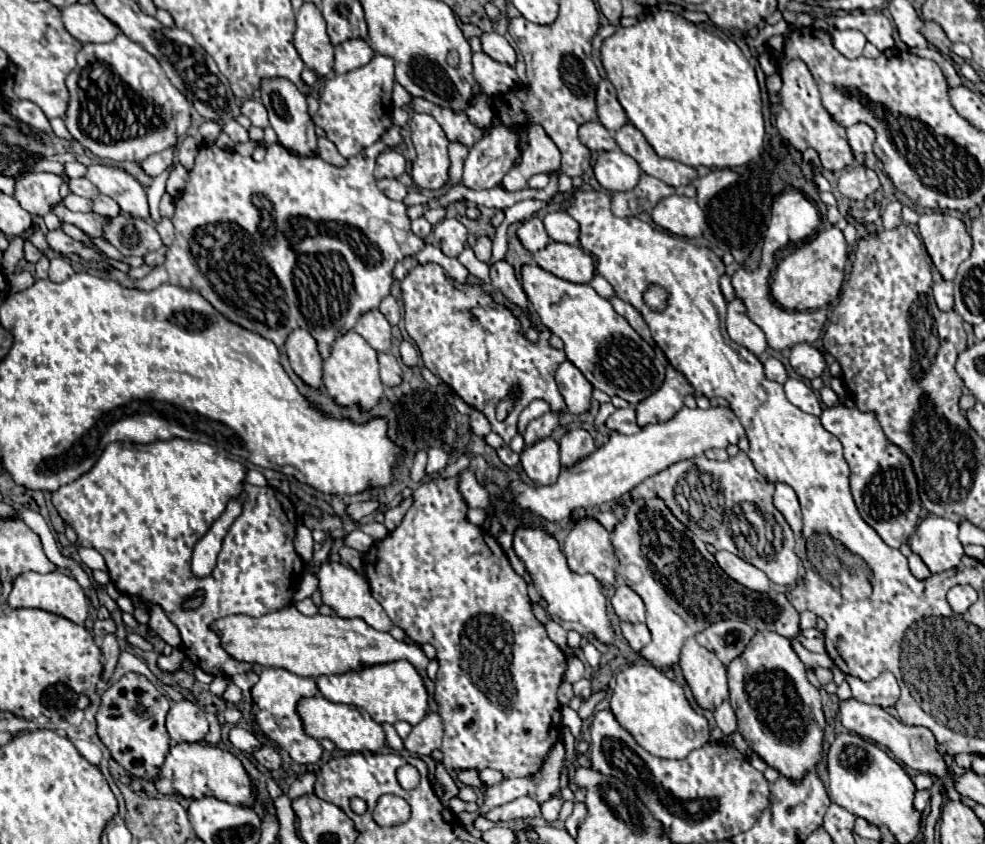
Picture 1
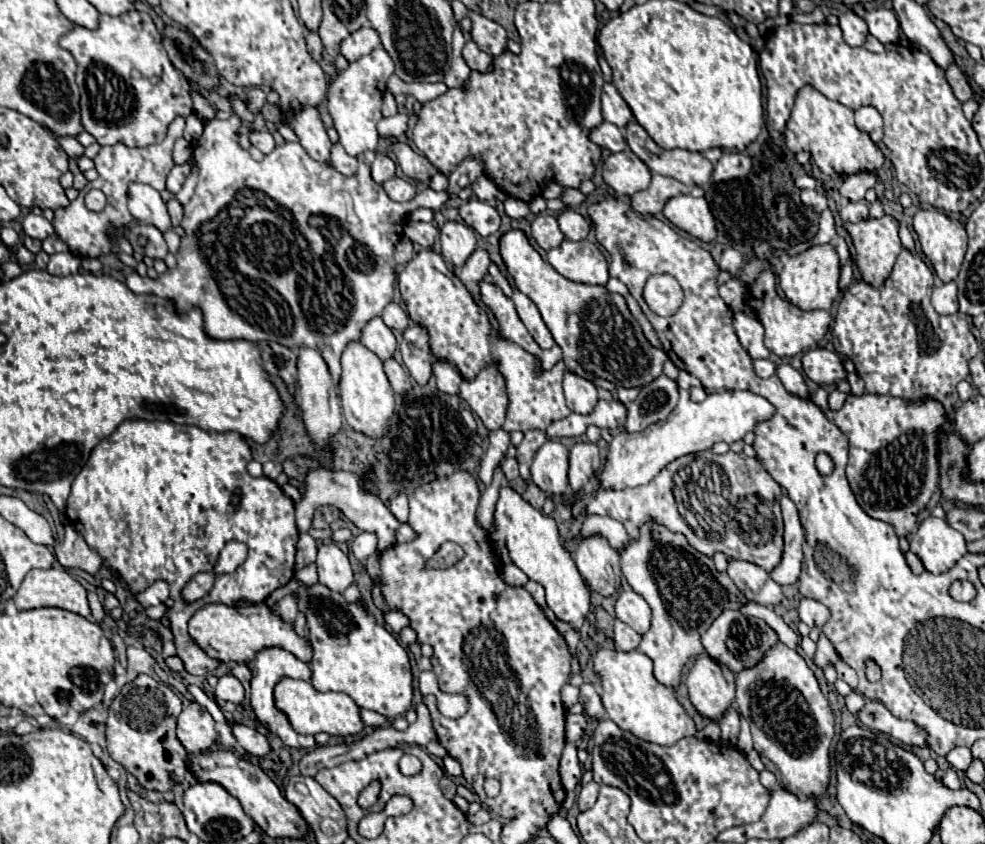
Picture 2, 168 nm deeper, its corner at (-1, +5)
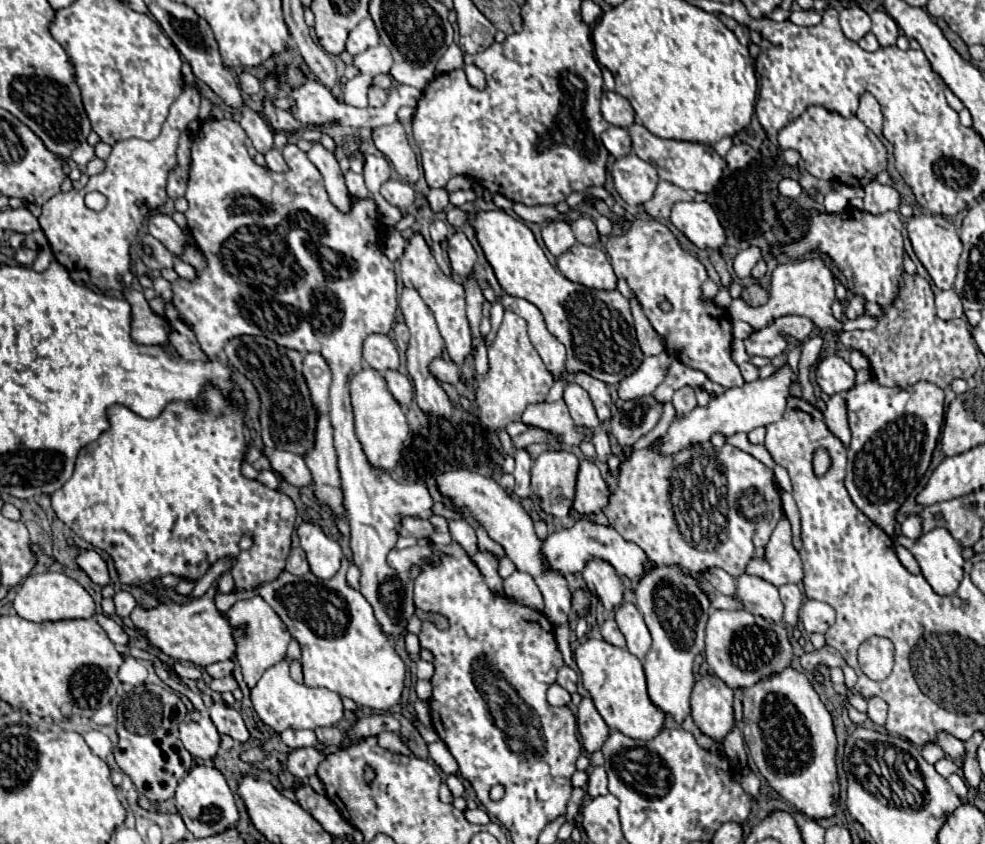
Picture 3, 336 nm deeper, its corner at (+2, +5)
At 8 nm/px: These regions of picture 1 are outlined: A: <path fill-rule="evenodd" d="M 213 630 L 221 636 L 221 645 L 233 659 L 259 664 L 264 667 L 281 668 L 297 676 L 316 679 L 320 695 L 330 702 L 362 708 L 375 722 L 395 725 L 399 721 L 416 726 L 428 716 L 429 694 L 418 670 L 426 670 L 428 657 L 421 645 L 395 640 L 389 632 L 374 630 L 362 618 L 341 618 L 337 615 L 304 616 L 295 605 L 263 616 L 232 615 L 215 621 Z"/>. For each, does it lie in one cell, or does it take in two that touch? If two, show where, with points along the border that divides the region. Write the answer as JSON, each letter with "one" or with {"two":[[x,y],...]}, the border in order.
{"A":{"two":[[417,670],[406,659],[399,659],[369,665],[358,671],[321,675],[316,679]]}}

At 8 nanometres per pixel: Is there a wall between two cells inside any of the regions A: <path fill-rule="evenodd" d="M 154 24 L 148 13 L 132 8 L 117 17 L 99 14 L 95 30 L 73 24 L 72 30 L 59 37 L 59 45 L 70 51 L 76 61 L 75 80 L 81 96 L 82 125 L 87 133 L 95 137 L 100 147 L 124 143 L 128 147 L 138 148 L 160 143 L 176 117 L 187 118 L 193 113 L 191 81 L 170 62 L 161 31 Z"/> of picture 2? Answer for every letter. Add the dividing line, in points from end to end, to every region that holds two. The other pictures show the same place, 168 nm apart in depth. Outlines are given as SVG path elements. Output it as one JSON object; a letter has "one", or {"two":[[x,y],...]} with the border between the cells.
{"A":"one"}

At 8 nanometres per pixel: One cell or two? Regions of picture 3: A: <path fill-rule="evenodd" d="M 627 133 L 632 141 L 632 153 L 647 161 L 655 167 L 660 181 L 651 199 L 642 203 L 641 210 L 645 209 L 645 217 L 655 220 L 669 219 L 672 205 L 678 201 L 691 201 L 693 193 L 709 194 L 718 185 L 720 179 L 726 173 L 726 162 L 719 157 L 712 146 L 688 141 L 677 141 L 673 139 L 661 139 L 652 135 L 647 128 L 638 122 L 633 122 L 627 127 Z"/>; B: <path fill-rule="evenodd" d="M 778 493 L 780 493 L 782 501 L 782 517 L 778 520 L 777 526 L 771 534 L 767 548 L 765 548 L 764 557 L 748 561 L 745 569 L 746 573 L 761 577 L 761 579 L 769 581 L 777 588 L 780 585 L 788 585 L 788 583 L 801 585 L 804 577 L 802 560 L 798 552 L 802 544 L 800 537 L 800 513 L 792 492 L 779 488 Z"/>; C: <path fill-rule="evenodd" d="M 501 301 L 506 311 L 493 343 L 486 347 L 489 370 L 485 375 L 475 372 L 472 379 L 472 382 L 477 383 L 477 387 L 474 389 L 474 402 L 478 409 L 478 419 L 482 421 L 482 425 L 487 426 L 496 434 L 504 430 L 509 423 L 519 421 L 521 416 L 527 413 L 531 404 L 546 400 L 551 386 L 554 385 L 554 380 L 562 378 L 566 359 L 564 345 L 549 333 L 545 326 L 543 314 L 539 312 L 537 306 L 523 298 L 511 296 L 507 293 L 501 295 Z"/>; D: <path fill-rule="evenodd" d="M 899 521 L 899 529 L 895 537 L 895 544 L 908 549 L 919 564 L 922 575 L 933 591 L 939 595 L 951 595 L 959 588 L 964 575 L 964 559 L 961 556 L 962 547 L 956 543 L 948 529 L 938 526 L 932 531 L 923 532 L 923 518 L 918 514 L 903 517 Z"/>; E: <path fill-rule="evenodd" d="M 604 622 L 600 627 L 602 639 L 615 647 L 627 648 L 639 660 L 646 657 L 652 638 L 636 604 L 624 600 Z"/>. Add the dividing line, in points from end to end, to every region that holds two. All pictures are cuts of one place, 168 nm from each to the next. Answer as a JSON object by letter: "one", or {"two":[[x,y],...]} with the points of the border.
{"A":{"two":[[660,180],[668,180],[692,193]]},"B":{"two":[[783,513],[790,523],[792,544],[798,549]]},"C":{"two":[[506,310],[515,312],[525,322],[530,343],[554,379]]},"D":{"two":[[922,531],[914,539],[898,533]]},"E":{"two":[[612,615],[615,624],[625,639],[626,647]]}}

